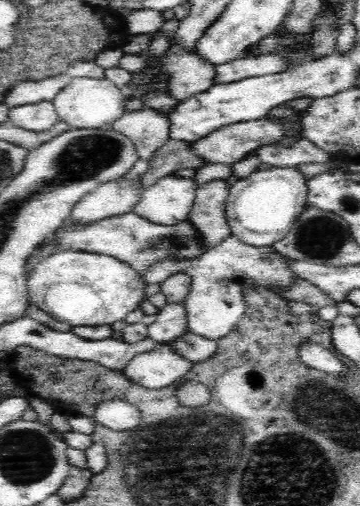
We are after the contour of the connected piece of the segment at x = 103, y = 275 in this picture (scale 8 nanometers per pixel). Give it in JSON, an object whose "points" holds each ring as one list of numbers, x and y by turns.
{"points":[[61,251,45,259,33,274,28,277,28,296,34,308,39,308,57,321,67,322,75,326,111,326,117,321,126,321,135,311,140,311,142,304,148,300,148,283,143,273,133,268,129,263,110,255,81,251]]}

